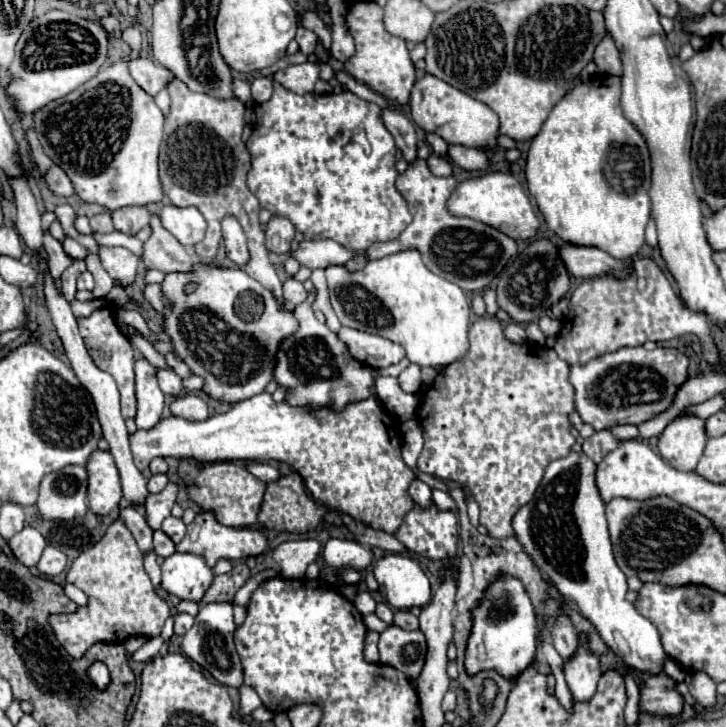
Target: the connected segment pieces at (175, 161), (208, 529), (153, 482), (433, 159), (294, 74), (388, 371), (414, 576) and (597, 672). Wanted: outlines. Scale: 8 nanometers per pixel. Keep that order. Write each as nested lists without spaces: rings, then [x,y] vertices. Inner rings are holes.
[[[174,78],[170,84],[168,84],[168,92],[170,92],[170,98],[172,98],[172,106],[170,106],[170,114],[166,118],[166,128],[164,128],[164,140],[162,140],[162,146],[160,146],[160,180],[162,180],[162,186],[164,186],[164,192],[166,196],[170,198],[170,202],[174,206],[196,206],[202,214],[204,214],[204,220],[208,222],[208,230],[206,230],[206,236],[202,242],[198,242],[194,248],[196,248],[196,254],[204,260],[204,262],[210,262],[214,260],[216,252],[218,252],[218,244],[222,240],[222,234],[220,234],[220,220],[226,216],[226,214],[234,214],[246,236],[248,236],[248,250],[250,250],[250,260],[248,264],[244,266],[244,272],[252,278],[256,278],[266,290],[272,290],[272,296],[276,298],[276,302],[280,302],[282,308],[286,308],[286,300],[282,296],[282,282],[274,270],[274,266],[270,264],[270,258],[268,258],[268,250],[264,246],[264,232],[262,232],[262,226],[260,226],[260,220],[258,220],[258,210],[260,210],[260,204],[256,200],[256,196],[246,188],[246,174],[250,170],[250,154],[242,142],[242,128],[244,128],[244,104],[240,100],[230,100],[230,102],[220,102],[208,94],[196,94],[196,92],[190,92],[186,88],[184,82],[180,82],[178,78]]]
[[[202,510],[196,514],[194,522],[188,524],[184,540],[176,546],[178,552],[190,552],[190,554],[202,554],[206,558],[206,564],[210,568],[216,566],[218,560],[242,560],[250,556],[258,556],[268,548],[268,538],[264,530],[252,530],[252,528],[228,528],[216,522],[216,516],[210,510]]]
[[[154,474],[154,476],[148,480],[148,490],[150,490],[152,494],[156,494],[156,492],[164,490],[166,484],[168,484],[168,476],[166,476],[166,474]]]
[[[430,154],[430,158],[426,160],[428,168],[436,174],[436,176],[450,176],[452,174],[452,164],[446,156],[438,156],[438,154]]]
[[[304,62],[304,64],[296,64],[296,66],[288,66],[284,70],[278,70],[272,80],[282,84],[284,88],[288,88],[294,94],[312,94],[316,80],[318,80],[318,64],[312,62]]]
[[[404,358],[402,362],[394,364],[394,366],[388,366],[388,368],[380,368],[380,370],[374,370],[374,376],[398,376],[410,362]]]
[[[400,554],[384,556],[374,566],[380,594],[394,610],[410,610],[430,602],[430,582],[416,560]]]
[[[578,634],[578,648],[572,658],[564,662],[564,674],[568,688],[572,692],[572,698],[576,700],[590,700],[596,692],[596,684],[602,676],[600,668],[600,658],[592,654],[588,646],[588,636]]]

